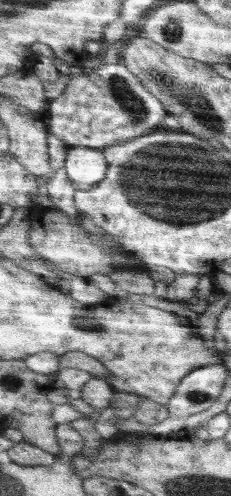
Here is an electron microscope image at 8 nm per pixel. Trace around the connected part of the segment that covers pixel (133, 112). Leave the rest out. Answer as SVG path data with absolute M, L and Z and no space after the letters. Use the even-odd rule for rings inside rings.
M60 58L53 59L59 75L67 77L64 91L49 103L49 132L63 139L68 147L89 147L101 150L108 145L116 145L150 131L156 131L166 110L139 79L118 63L102 65L97 70L84 73L83 67L75 66Z

